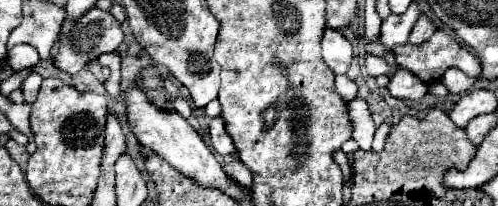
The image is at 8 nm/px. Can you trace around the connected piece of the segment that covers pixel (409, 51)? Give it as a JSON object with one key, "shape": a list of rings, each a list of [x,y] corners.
{"shape":[[[435,31],[433,37],[429,41],[425,41],[423,45],[399,45],[393,49],[395,53],[395,63],[407,71],[411,71],[415,77],[419,77],[421,81],[425,83],[431,83],[431,81],[437,81],[441,79],[441,75],[445,73],[447,67],[457,67],[461,69],[465,75],[469,77],[479,77],[481,73],[481,65],[479,65],[479,59],[475,55],[471,55],[471,51],[467,47],[463,47],[461,43],[457,43],[451,35],[447,35],[445,31]]]}

